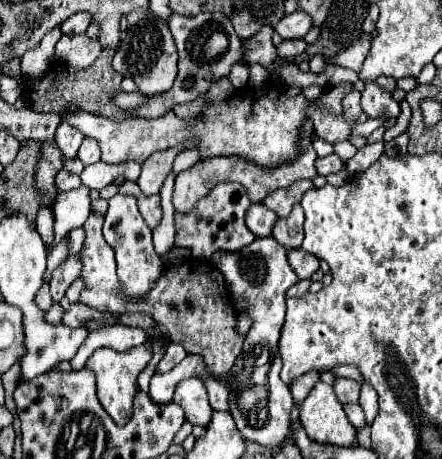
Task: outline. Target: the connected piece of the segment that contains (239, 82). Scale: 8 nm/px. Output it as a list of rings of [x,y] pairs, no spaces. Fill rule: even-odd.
[[[235,64],[233,70],[231,70],[231,74],[229,74],[229,80],[233,82],[235,90],[243,88],[249,82],[249,68],[245,64]]]

